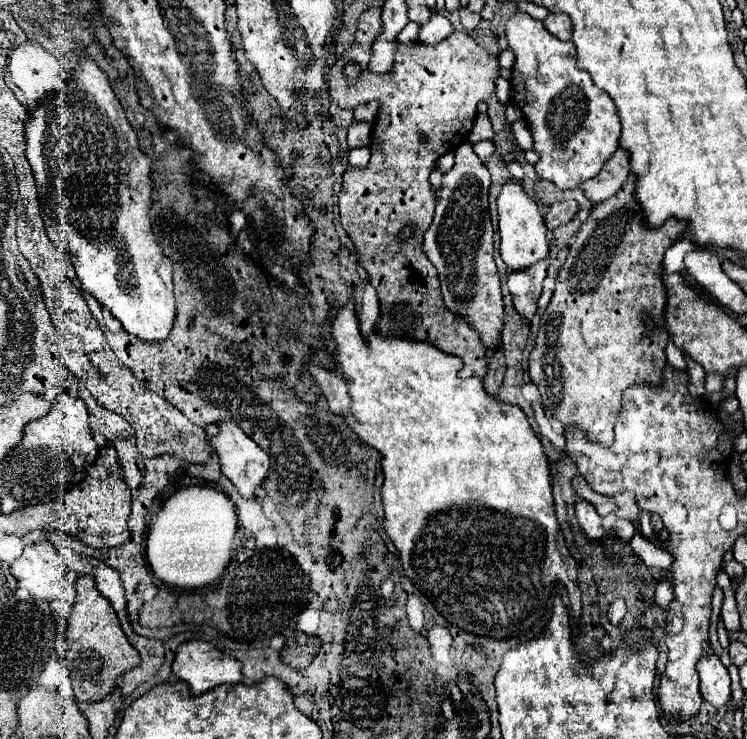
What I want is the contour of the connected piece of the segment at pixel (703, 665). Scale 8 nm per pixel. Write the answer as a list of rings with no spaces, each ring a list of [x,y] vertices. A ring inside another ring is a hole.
[[[715,653],[711,657],[705,657],[697,663],[697,671],[701,677],[701,695],[707,703],[713,707],[723,707],[731,699],[731,689],[729,689],[729,671],[725,665],[719,661]]]

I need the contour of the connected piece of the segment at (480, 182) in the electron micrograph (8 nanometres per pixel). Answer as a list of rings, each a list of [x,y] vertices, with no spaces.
[[[465,141],[455,151],[455,165],[451,171],[443,175],[443,185],[437,191],[437,205],[435,205],[435,217],[429,225],[425,237],[423,237],[423,251],[427,259],[435,265],[441,279],[441,293],[443,303],[451,313],[467,319],[467,323],[479,333],[485,351],[495,353],[501,343],[501,329],[503,329],[503,301],[501,301],[501,287],[499,287],[499,275],[497,265],[493,261],[493,225],[489,217],[489,171],[483,165],[483,161],[475,155],[469,141]]]

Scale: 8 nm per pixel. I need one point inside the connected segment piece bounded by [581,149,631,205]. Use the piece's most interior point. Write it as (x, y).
(615, 172)

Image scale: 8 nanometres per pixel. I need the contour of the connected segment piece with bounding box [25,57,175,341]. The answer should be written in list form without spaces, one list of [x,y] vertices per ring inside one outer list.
[[[79,59],[67,89],[51,95],[29,113],[25,133],[27,161],[35,173],[47,235],[55,245],[61,245],[71,255],[81,289],[91,293],[107,311],[111,311],[127,333],[143,341],[167,339],[175,321],[175,295],[171,281],[173,267],[171,259],[165,259],[163,249],[151,231],[151,159],[139,149],[137,133],[129,125],[107,75],[93,59]]]

